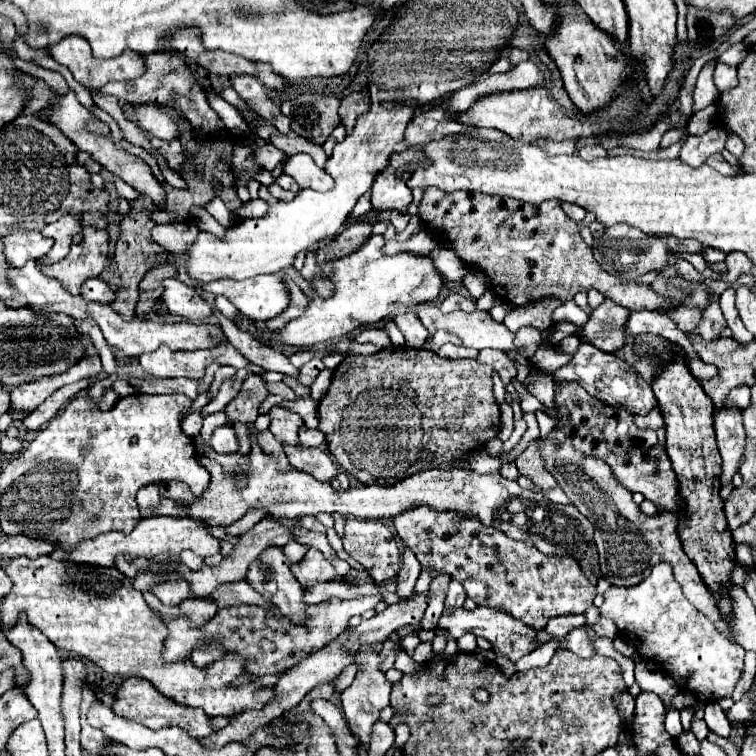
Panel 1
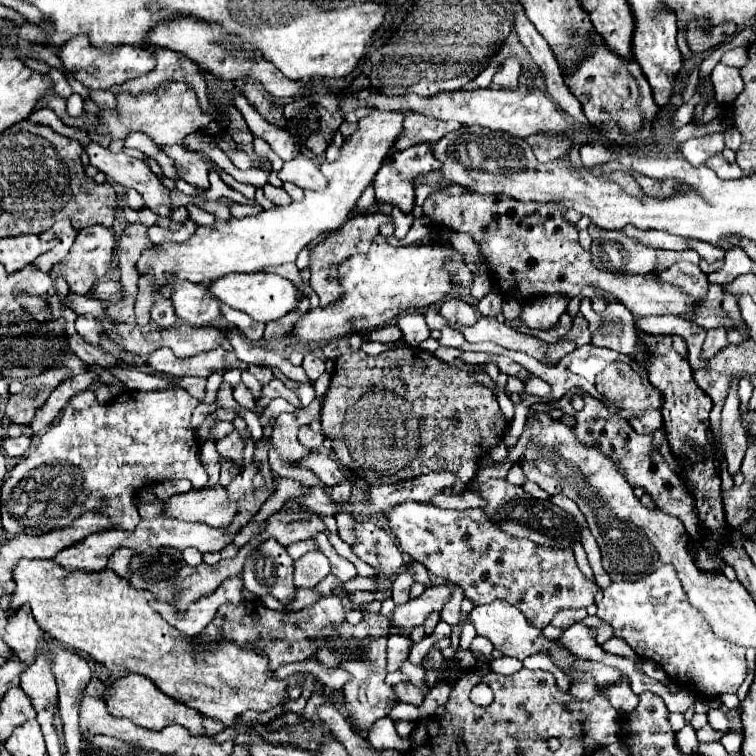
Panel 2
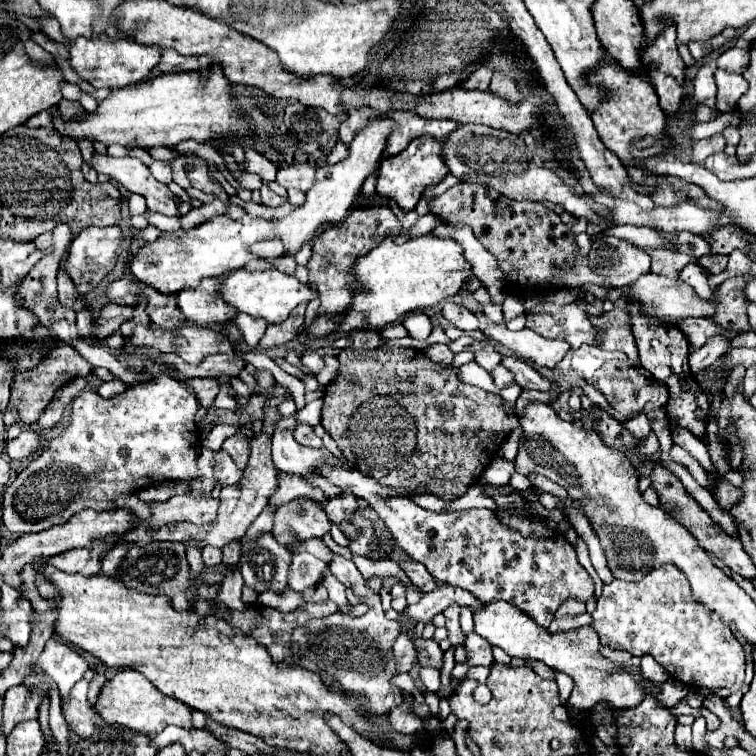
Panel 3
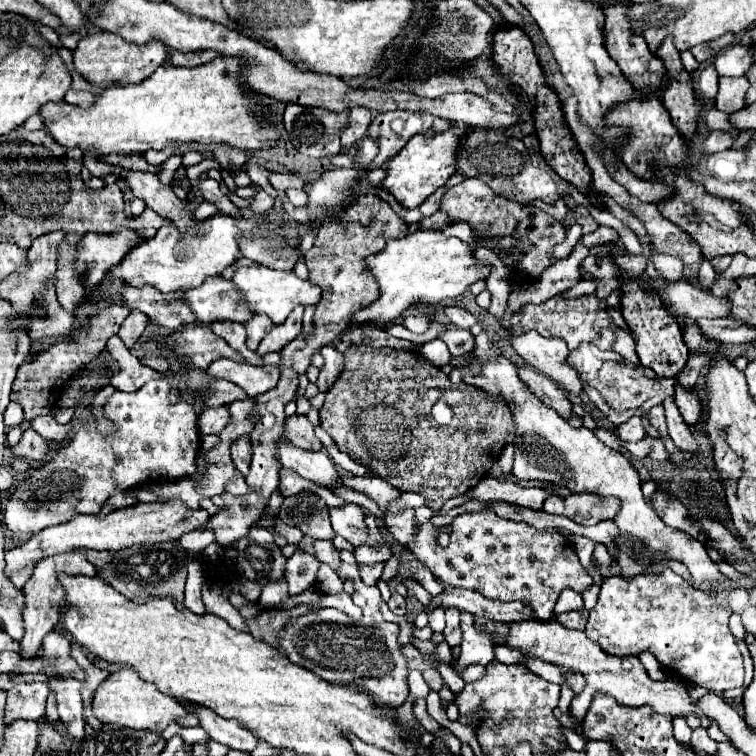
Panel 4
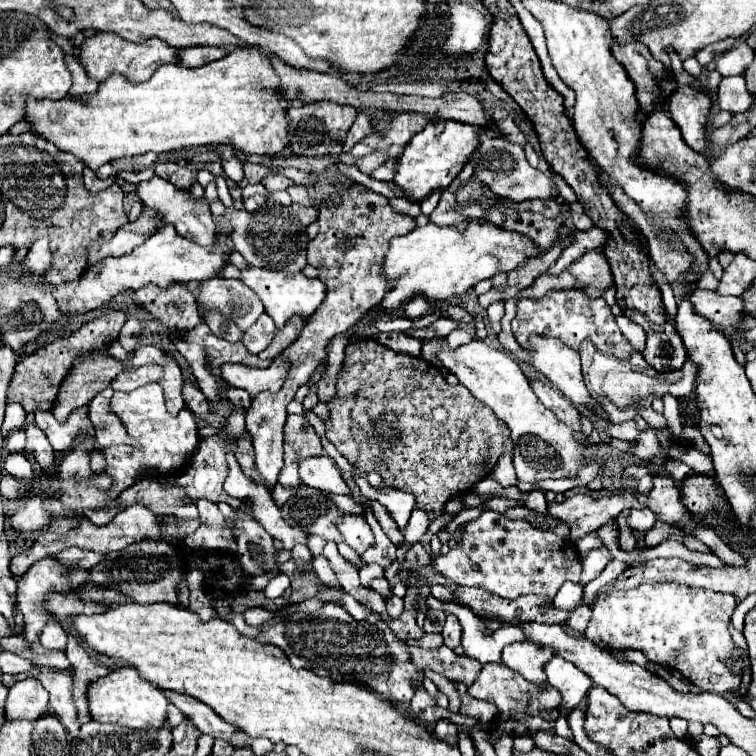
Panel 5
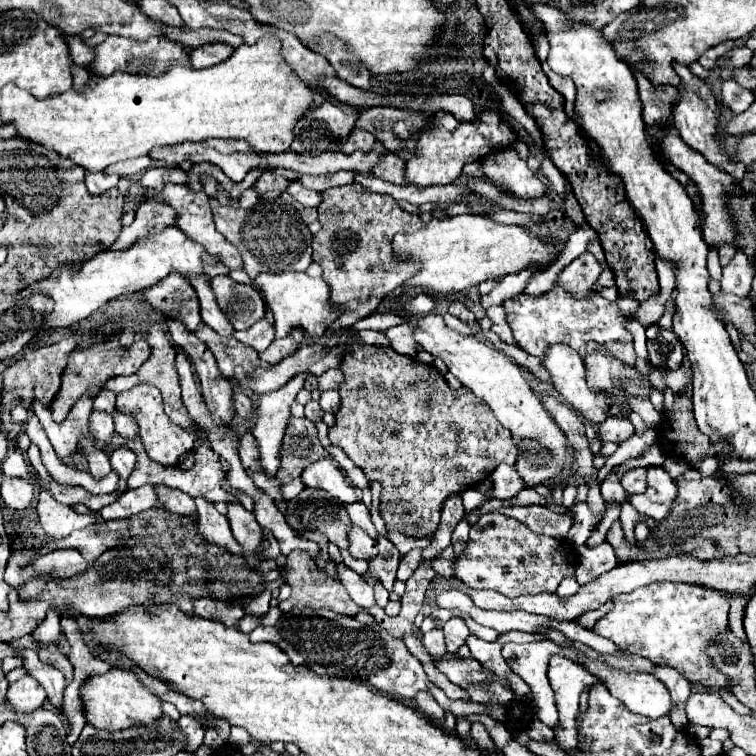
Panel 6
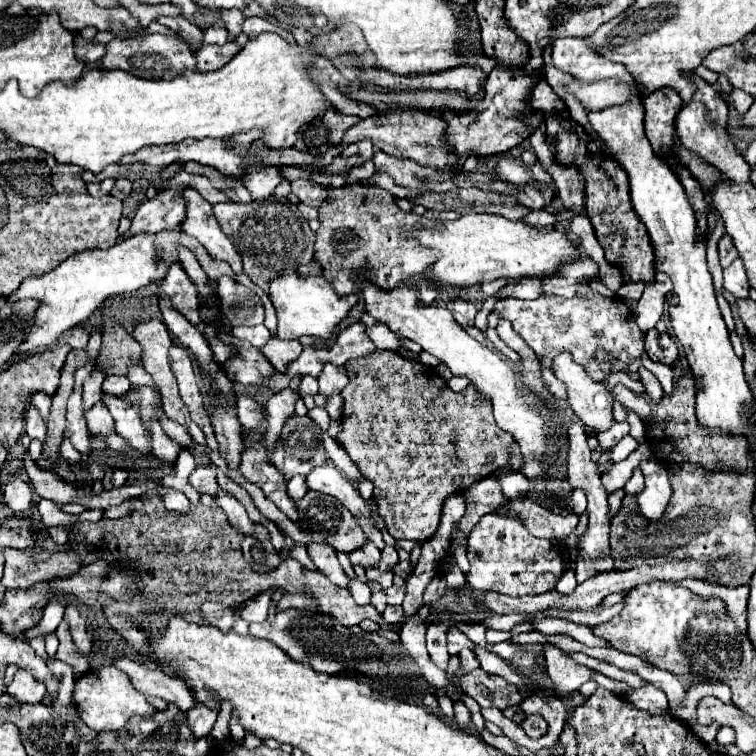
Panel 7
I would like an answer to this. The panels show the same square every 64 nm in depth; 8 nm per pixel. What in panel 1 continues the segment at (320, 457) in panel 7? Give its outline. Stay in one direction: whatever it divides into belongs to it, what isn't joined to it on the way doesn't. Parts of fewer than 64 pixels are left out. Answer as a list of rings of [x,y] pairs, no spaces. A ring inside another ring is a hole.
[[[300,428],[300,444],[302,446],[320,446],[324,442],[324,434],[320,430],[310,430],[310,428]],[[255,510],[247,513],[242,519],[236,521],[230,526],[223,527],[224,531],[232,536],[239,536],[250,530],[255,524],[260,522],[268,513],[255,512]]]

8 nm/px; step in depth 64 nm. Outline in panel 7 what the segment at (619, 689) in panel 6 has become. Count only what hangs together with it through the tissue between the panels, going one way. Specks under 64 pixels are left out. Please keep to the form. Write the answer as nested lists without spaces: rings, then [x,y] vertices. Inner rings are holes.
[[[646,684],[638,690],[630,690],[630,694],[626,694],[626,700],[630,704],[634,704],[636,708],[644,710],[644,712],[652,712],[652,714],[660,714],[668,710],[668,698],[662,690],[658,690],[654,684]]]

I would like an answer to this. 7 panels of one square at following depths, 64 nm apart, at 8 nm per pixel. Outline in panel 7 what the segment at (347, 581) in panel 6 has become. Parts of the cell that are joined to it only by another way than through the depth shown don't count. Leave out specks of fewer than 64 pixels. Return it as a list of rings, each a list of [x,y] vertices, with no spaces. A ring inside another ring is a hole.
[[[350,578],[350,594],[354,596],[358,606],[370,604],[370,588],[364,582],[360,582],[358,578]]]

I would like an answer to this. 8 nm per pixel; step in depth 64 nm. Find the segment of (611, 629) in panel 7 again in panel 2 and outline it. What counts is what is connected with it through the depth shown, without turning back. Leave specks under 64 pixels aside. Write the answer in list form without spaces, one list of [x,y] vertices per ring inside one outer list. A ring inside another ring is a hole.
[[[664,564],[636,582],[612,582],[604,598],[596,604],[596,616],[608,622],[616,638],[622,638],[640,658],[654,660],[670,680],[696,698],[708,700],[726,692],[736,692],[746,678],[744,648],[720,640],[700,610],[696,610],[676,576],[672,564]]]

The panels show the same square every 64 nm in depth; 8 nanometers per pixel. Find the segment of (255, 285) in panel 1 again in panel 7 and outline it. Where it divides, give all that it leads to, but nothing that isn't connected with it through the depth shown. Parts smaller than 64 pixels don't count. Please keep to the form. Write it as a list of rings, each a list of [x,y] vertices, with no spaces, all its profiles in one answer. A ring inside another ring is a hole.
[[[288,274],[278,276],[270,284],[270,300],[278,314],[278,338],[296,340],[300,336],[316,336],[330,338],[336,328],[348,318],[348,312],[356,306],[356,294],[336,296],[332,284],[322,276],[304,276],[304,274]]]

